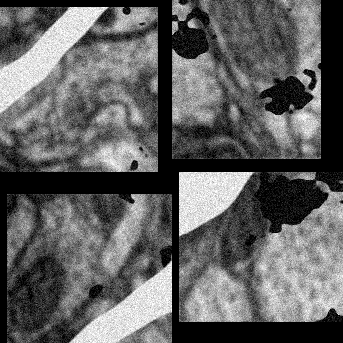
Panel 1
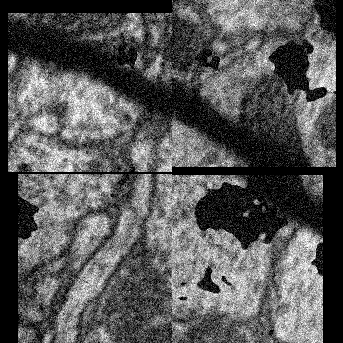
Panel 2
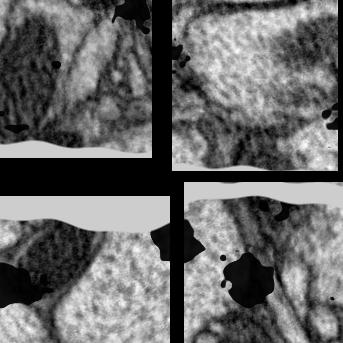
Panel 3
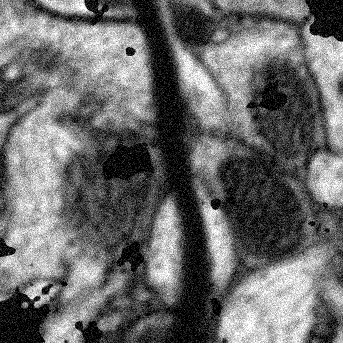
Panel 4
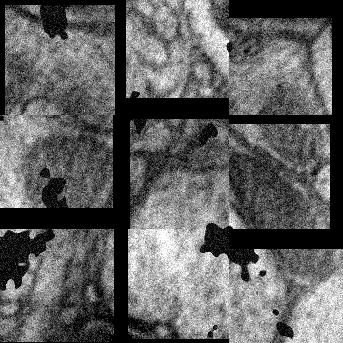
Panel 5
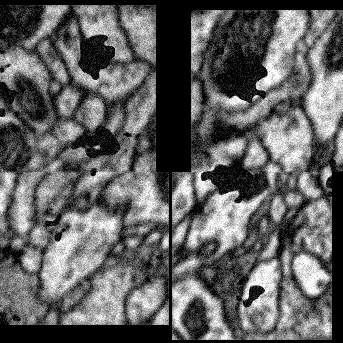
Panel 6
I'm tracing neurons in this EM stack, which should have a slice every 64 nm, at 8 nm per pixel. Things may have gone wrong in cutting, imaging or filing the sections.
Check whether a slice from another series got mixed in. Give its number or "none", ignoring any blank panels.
6

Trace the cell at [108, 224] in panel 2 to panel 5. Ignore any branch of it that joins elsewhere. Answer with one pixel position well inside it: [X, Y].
[47, 291]

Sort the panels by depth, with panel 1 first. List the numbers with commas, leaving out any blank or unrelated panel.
1, 5, 4, 3, 2

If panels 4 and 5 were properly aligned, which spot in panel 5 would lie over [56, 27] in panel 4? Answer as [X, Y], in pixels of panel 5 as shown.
[34, 30]

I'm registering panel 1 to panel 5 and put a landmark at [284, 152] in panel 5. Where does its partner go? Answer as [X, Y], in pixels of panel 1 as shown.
[40, 323]

